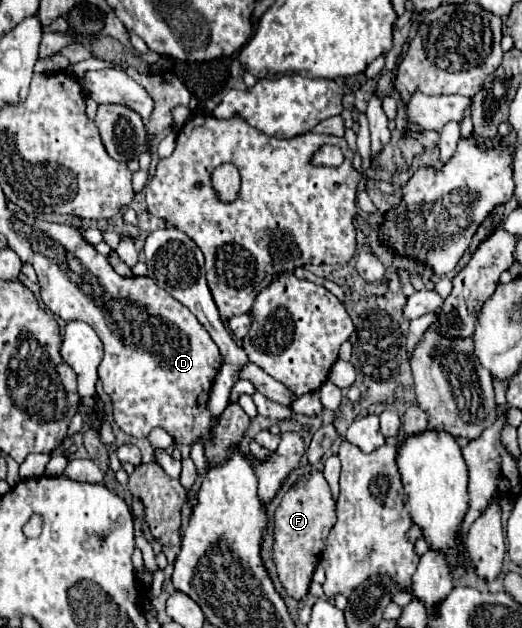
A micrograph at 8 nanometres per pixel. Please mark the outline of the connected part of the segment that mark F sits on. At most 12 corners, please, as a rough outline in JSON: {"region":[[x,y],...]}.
{"region":[[323,472],[275,512],[273,560],[295,600],[309,590],[333,524]]}

